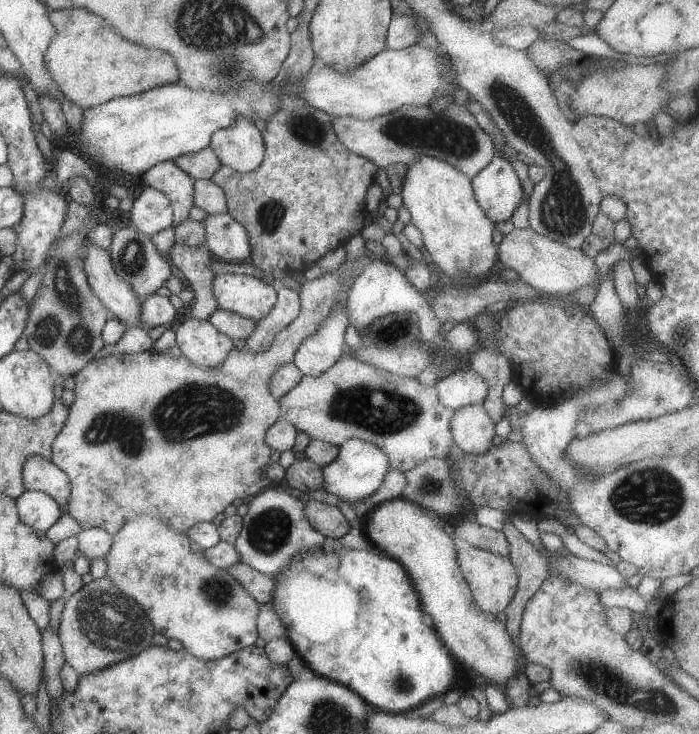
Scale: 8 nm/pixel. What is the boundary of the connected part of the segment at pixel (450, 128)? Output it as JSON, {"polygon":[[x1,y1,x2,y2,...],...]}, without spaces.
{"polygon":[[449,105,442,112,433,112,429,107,402,106,392,113,367,120,352,116,331,117,331,124,339,142,347,150,365,157,379,169,394,162,401,162,401,164,409,166,417,157,430,156,449,163,459,169,466,177,472,179,495,156,490,136,477,125,473,115,466,108,458,108,452,105]]}

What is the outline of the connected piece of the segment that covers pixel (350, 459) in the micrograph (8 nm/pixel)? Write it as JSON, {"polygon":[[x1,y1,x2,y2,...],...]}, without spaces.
{"polygon":[[347,439,338,446,337,456,322,469,322,488,325,492,337,496,339,500,353,503,374,493,381,486,390,464,381,448,361,439]]}

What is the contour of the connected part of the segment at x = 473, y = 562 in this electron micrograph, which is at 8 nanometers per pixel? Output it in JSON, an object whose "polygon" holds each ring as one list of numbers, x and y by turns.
{"polygon":[[470,546,459,549,456,559,477,608,493,616,501,612,509,604,518,583,518,576,510,558]]}

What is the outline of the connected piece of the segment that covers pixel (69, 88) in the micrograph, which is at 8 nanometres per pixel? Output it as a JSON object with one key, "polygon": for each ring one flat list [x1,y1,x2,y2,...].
{"polygon":[[85,9,49,11,48,17,55,27,56,35,44,52,44,67,62,96,80,106,83,111,115,97,136,95,155,87,178,83,178,70,170,54,126,41,104,18]]}

